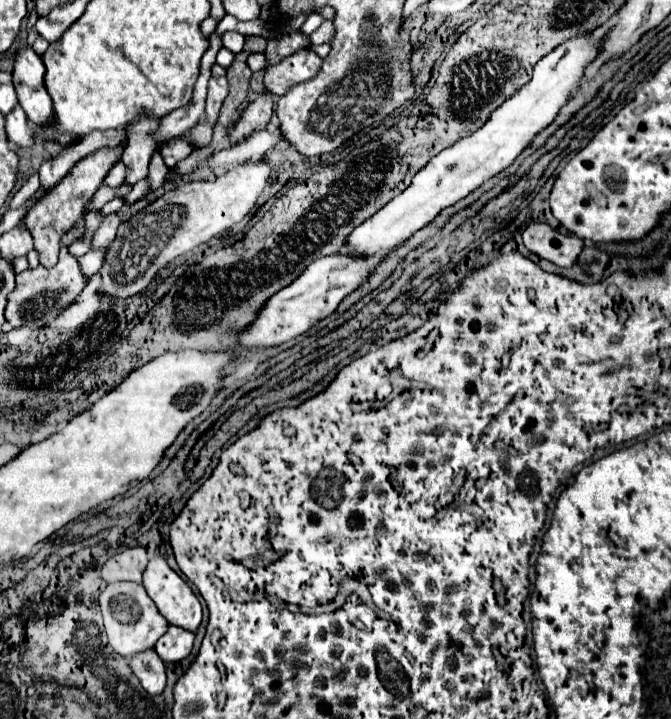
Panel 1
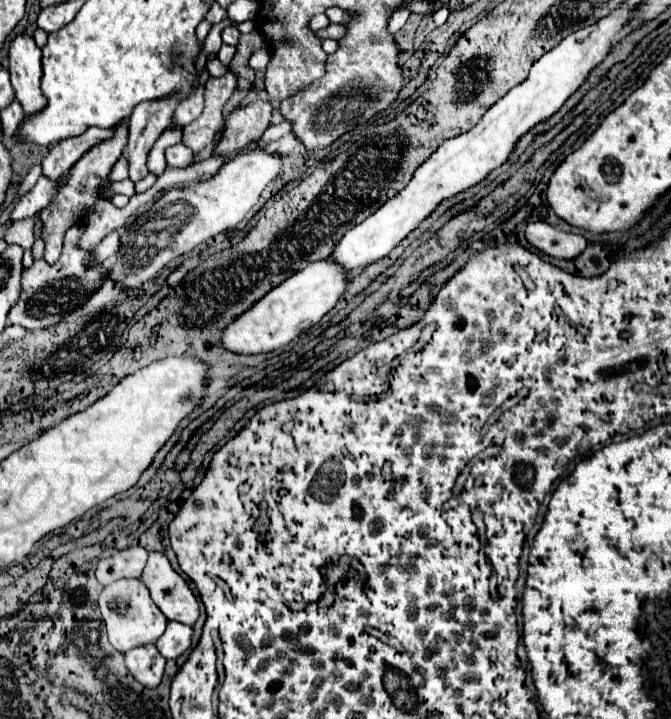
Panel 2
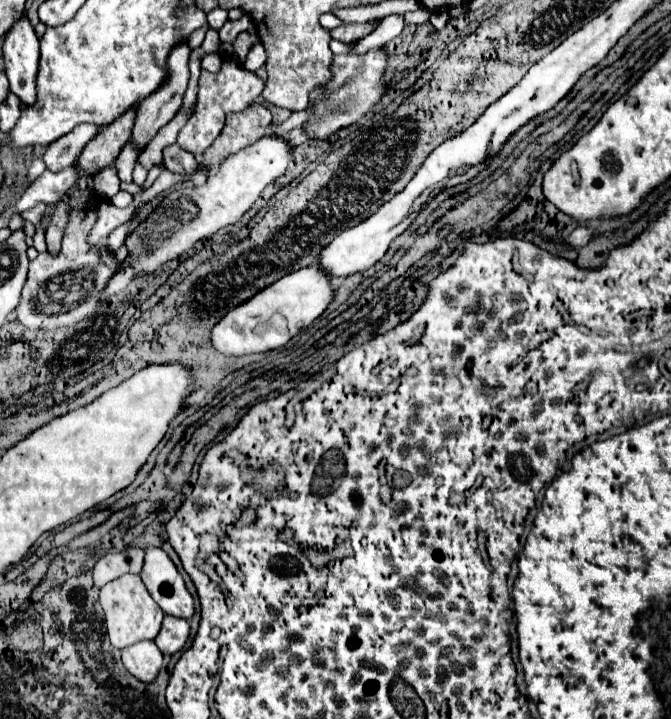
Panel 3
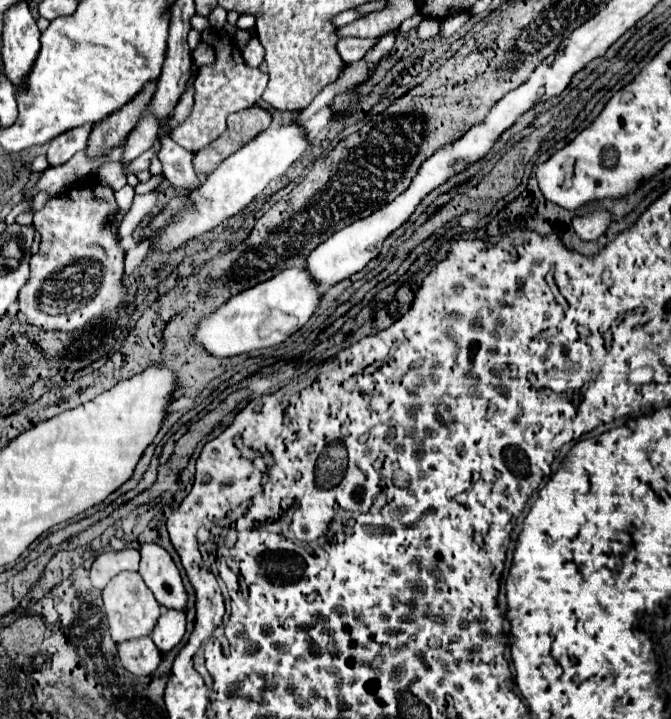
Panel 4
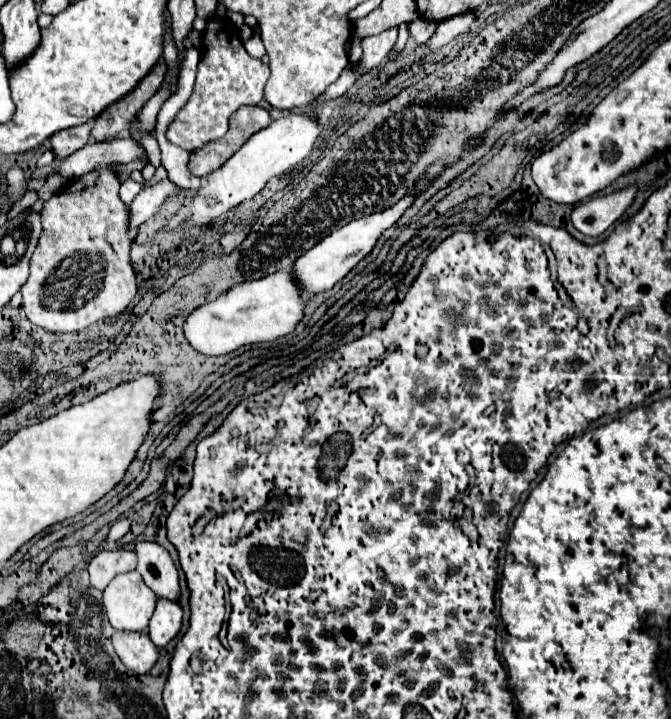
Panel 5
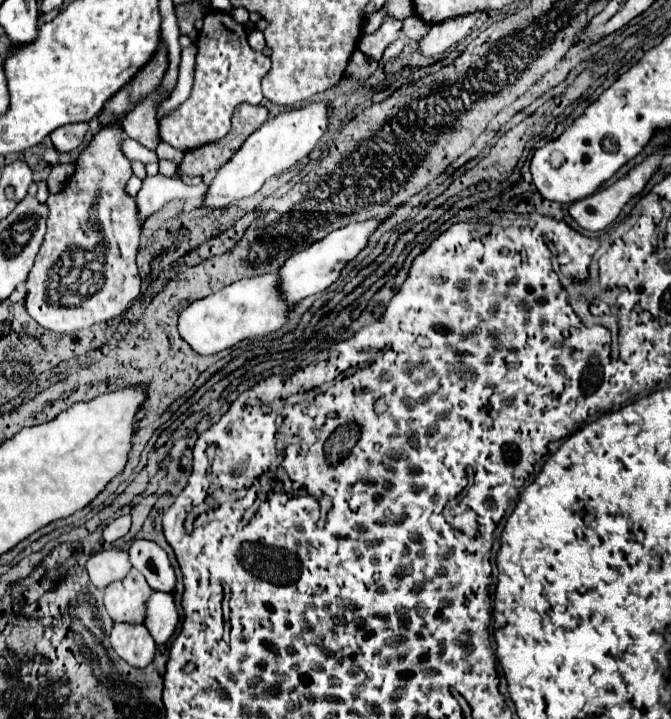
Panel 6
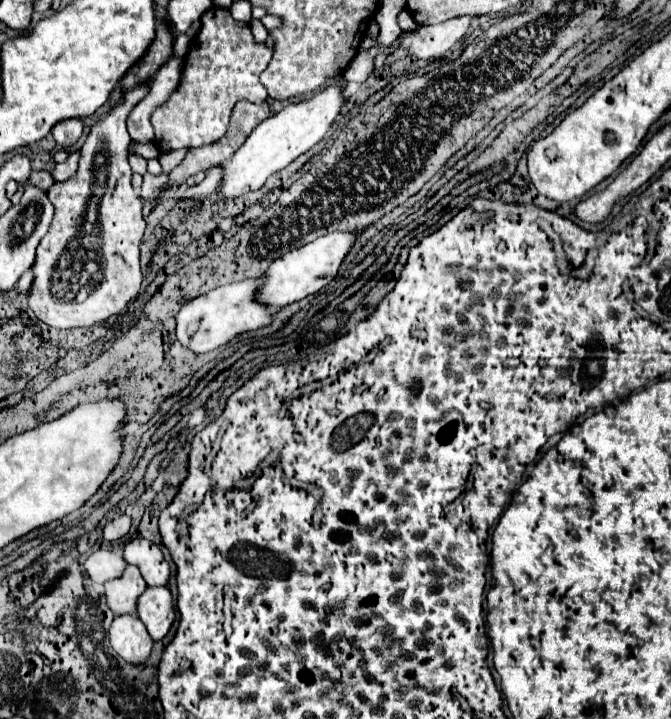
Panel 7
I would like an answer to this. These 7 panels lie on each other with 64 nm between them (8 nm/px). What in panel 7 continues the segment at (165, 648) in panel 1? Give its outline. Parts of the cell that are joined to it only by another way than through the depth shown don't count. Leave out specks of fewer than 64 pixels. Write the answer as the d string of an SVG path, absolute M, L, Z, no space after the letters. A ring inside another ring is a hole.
M166 586L146 588L136 602L136 614L148 628L152 640L162 640L176 618L170 590Z

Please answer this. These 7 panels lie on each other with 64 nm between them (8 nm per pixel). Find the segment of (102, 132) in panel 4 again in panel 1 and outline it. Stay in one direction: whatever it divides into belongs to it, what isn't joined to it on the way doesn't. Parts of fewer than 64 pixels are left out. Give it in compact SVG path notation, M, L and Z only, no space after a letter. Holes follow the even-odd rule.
M118 144L116 148L104 146L92 154L88 154L86 158L82 158L24 218L24 224L30 228L32 236L34 236L34 248L40 254L40 264L50 268L58 262L58 252L60 252L60 240L62 236L78 222L78 218L82 218L88 202L92 200L92 196L96 194L96 190L104 184L106 174L110 172L110 168L120 160L122 156L122 144Z

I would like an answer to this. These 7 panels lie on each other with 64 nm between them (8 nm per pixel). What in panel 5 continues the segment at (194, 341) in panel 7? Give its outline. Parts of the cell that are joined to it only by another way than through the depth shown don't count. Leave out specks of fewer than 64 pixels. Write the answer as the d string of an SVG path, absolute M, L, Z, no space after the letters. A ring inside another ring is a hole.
M274 272L258 280L248 280L222 292L216 300L198 306L184 318L184 336L206 356L228 354L242 344L272 342L296 328L302 318L304 298L290 272Z

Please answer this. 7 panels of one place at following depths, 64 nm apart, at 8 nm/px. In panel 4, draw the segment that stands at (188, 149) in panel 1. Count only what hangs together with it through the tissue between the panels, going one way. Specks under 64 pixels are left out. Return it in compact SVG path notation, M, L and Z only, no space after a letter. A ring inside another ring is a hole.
M160 134L160 152L158 158L164 168L164 176L174 188L194 190L198 184L198 176L192 170L192 152L176 146L168 138L168 134Z

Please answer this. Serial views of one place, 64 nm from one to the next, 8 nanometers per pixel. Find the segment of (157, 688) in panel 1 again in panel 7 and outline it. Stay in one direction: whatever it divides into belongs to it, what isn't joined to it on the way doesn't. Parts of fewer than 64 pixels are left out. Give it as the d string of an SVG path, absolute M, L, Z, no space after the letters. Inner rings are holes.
M122 614L116 616L108 630L110 644L118 656L130 664L142 664L152 650L154 640L138 616Z

